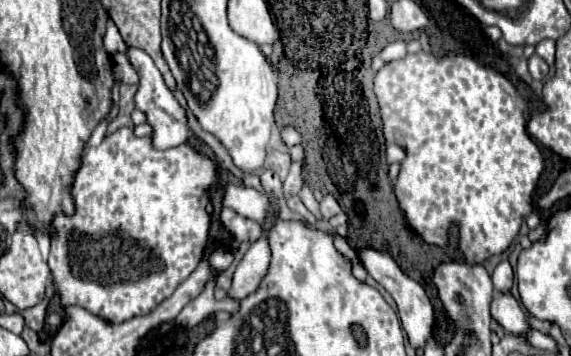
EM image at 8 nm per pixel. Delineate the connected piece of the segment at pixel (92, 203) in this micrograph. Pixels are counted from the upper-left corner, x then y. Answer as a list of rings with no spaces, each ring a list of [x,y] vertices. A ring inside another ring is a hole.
[[[122,127],[110,135],[104,137],[104,141],[98,147],[92,147],[84,157],[82,157],[82,167],[76,173],[76,181],[72,187],[72,197],[76,203],[76,213],[74,215],[56,215],[54,223],[52,223],[52,249],[50,249],[50,257],[48,257],[48,265],[54,273],[54,283],[56,283],[56,291],[60,293],[62,305],[80,305],[84,309],[88,309],[90,313],[110,321],[110,323],[124,323],[136,315],[146,315],[150,313],[158,303],[162,303],[164,299],[168,299],[174,289],[188,279],[188,275],[196,269],[196,265],[204,259],[204,255],[208,253],[208,239],[210,239],[210,213],[208,213],[208,187],[214,183],[214,163],[210,159],[206,159],[204,155],[196,153],[188,143],[174,147],[174,149],[166,149],[166,151],[158,151],[152,147],[150,137],[134,137],[132,129]]]

